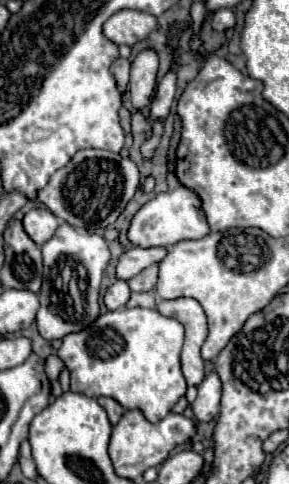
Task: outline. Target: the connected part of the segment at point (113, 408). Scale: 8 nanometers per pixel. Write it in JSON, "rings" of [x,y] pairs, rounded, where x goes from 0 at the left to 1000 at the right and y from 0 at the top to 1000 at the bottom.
{"rings":[[[339,822],[339,835],[367,847],[367,855],[374,855],[374,868],[381,868],[381,876],[388,880],[401,880],[408,876],[408,868],[422,864],[422,855],[429,855],[429,843],[401,831],[401,826],[388,826],[388,822]]]}

